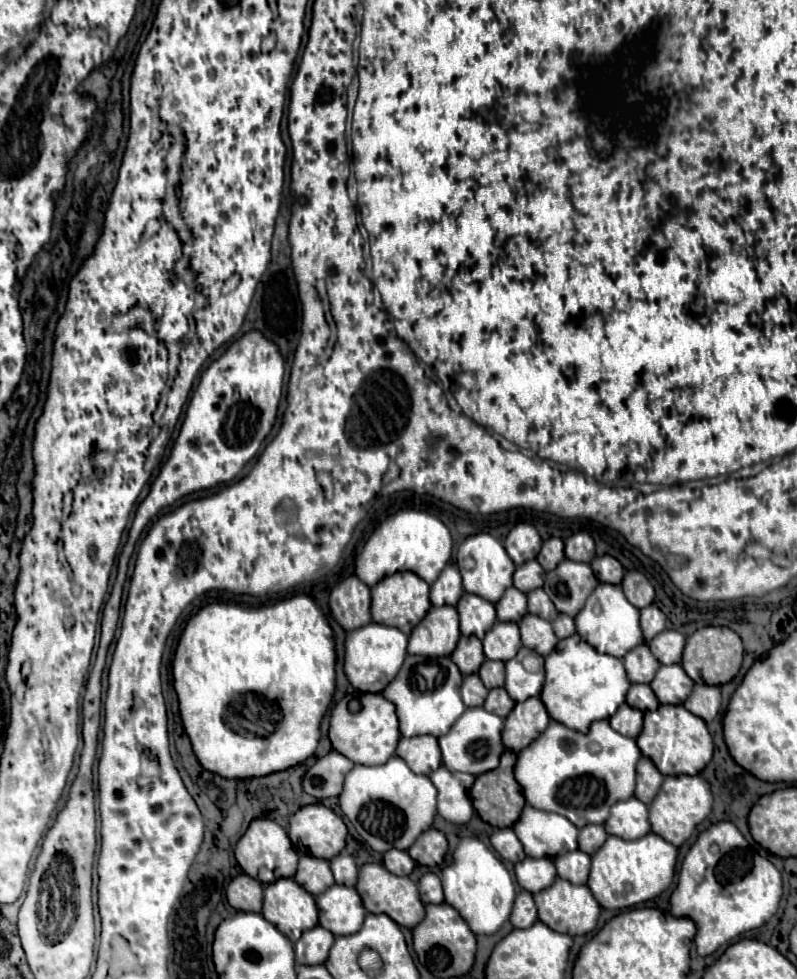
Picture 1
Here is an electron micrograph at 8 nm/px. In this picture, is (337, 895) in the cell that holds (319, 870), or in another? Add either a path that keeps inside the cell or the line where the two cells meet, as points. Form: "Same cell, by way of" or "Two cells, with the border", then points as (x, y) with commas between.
Two cells, with the border (316, 898), (321, 893), (323, 893), (323, 891), (326, 891), (327, 889), (329, 889), (329, 887), (332, 887), (335, 884)

